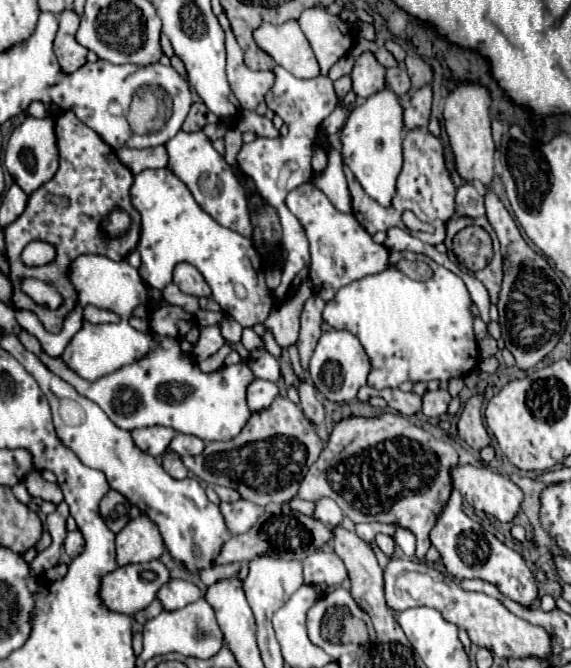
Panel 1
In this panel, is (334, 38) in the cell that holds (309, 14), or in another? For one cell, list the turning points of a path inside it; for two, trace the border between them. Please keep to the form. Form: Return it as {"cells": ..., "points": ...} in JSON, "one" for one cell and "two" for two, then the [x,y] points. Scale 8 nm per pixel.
{"cells":"one","points":[[323,25]]}

